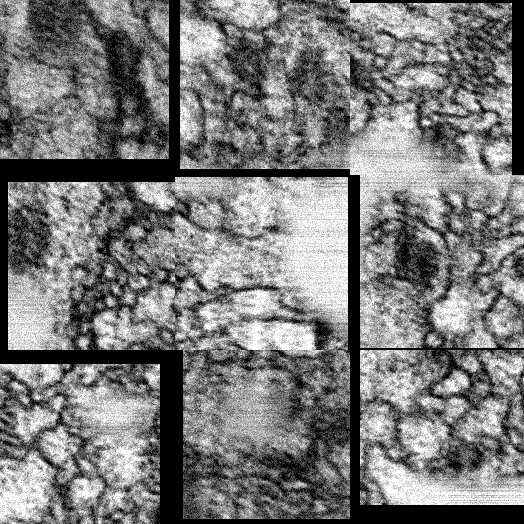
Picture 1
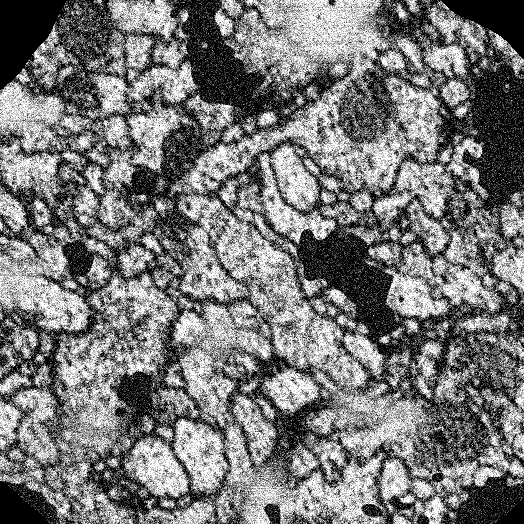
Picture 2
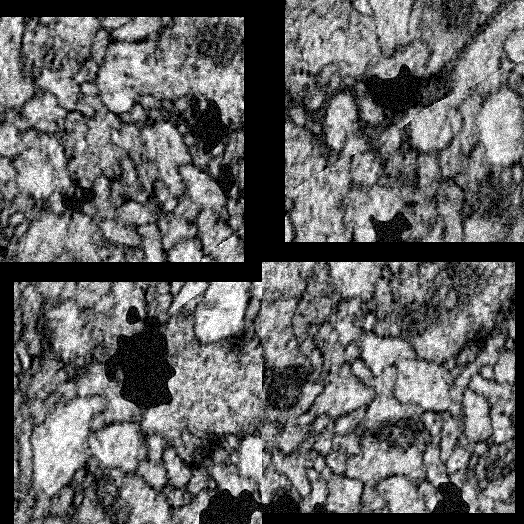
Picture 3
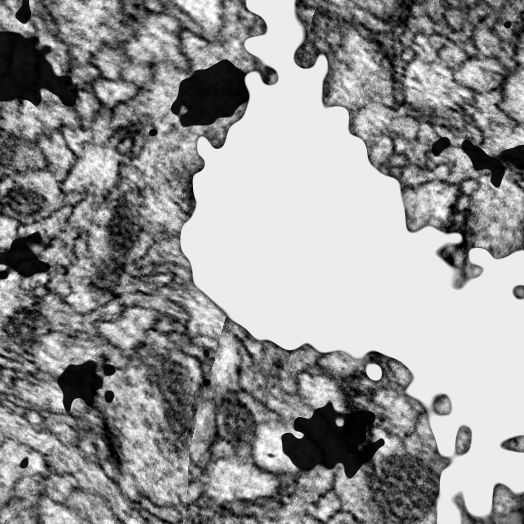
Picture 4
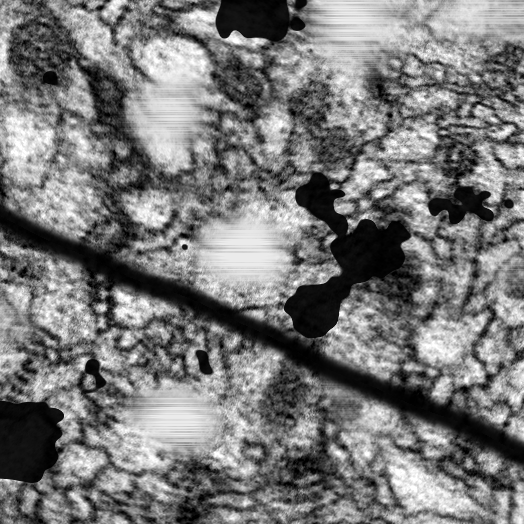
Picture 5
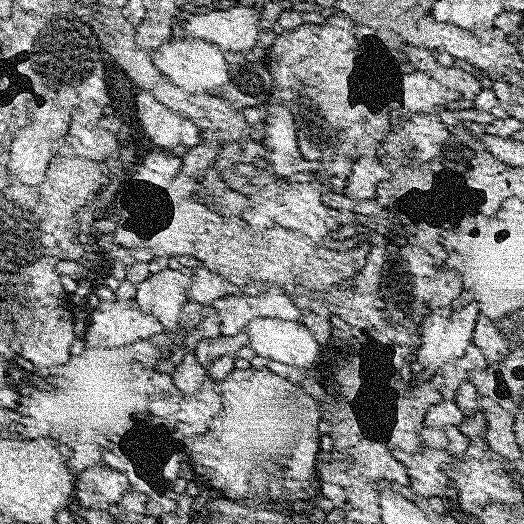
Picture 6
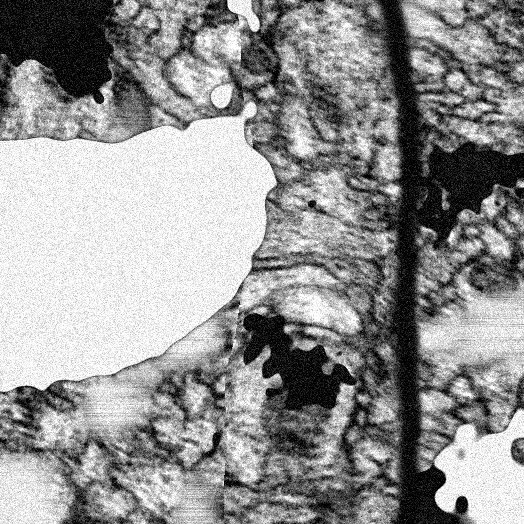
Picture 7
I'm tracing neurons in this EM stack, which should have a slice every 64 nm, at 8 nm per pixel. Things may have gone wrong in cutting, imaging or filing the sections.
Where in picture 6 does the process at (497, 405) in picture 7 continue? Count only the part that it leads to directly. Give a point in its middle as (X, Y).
(500, 439)

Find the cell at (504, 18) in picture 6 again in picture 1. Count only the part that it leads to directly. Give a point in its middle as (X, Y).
(476, 23)

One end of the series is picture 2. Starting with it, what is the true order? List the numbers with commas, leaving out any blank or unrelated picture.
2, 7, 6, 4, 5, 1, 3

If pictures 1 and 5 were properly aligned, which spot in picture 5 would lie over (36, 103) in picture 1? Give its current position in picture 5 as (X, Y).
(26, 150)

